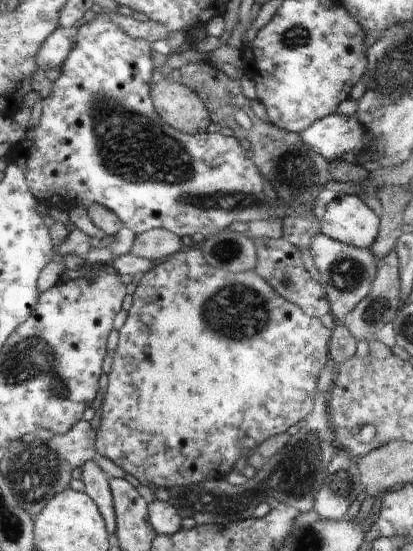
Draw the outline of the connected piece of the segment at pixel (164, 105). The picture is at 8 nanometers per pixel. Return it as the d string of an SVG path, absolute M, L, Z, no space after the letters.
M172 79L152 84L152 99L164 123L190 135L206 132L214 119L197 92Z

